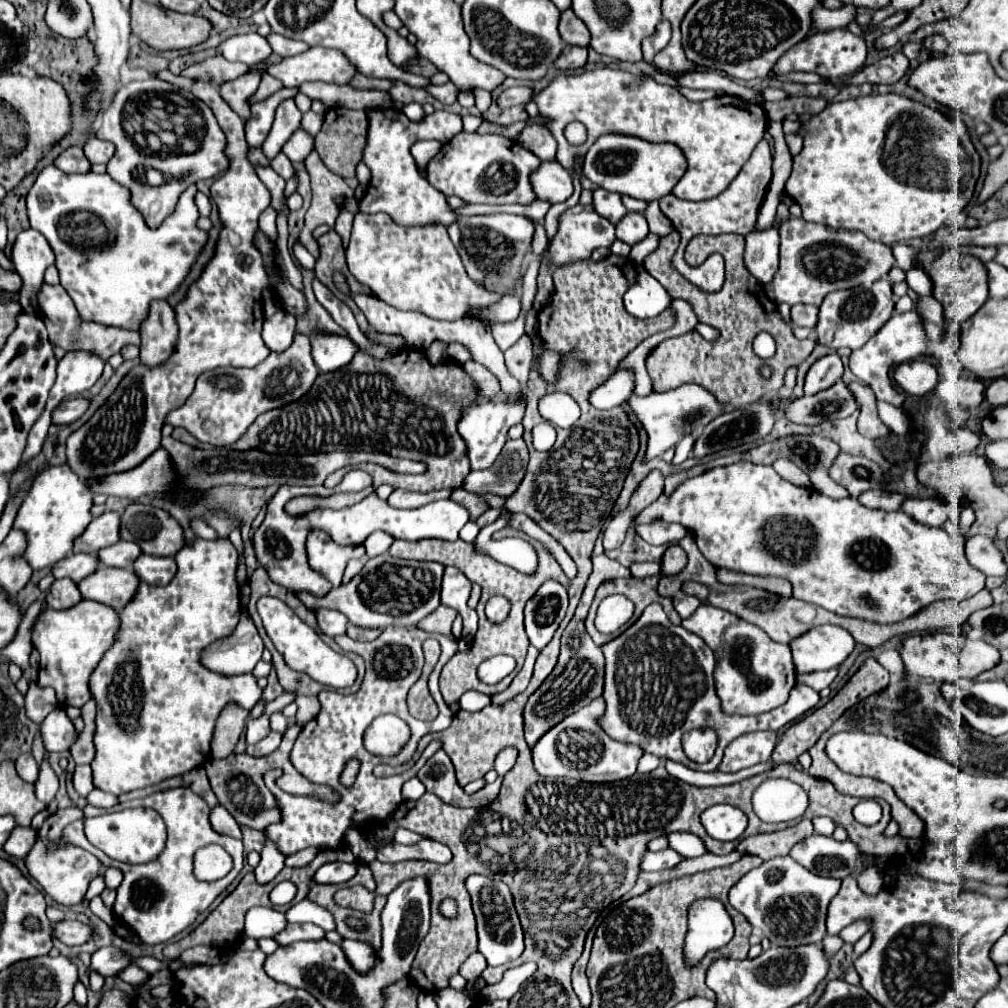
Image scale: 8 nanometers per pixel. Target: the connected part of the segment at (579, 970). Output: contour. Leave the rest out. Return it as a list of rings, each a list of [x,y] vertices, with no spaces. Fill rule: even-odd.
[[[589,933],[589,937],[585,939],[583,955],[581,955],[581,959],[573,965],[573,973],[571,973],[571,977],[573,977],[573,989],[575,989],[575,993],[577,993],[579,1001],[581,1001],[581,1005],[585,1005],[585,1007],[589,1007],[589,1003],[591,1003],[591,991],[589,991],[589,983],[587,983],[587,977],[585,977],[585,963],[587,963],[587,959],[589,959],[589,951],[591,951],[591,933]]]

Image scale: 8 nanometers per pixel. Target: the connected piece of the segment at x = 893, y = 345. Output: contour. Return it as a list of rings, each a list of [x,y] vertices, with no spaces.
[[[915,309],[907,311],[907,313],[893,313],[889,323],[885,323],[885,327],[881,327],[881,331],[877,331],[877,335],[873,335],[873,339],[869,339],[869,343],[865,343],[865,347],[851,353],[849,369],[853,371],[853,375],[857,379],[861,379],[863,383],[867,383],[873,389],[877,399],[899,407],[903,403],[903,395],[899,395],[893,389],[891,379],[889,379],[889,369],[895,365],[901,365],[903,361],[921,357],[925,353],[925,347],[927,347],[927,337],[925,337],[919,313]]]

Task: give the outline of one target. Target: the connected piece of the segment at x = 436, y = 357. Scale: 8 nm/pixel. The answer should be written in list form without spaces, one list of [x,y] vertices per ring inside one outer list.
[[[441,341],[433,343],[433,345],[431,345],[431,347],[425,351],[425,355],[427,355],[429,363],[433,363],[433,365],[439,365],[439,363],[443,363],[443,361],[447,359],[447,353],[445,353],[445,349],[447,349],[447,345],[445,345],[445,343],[441,343]]]

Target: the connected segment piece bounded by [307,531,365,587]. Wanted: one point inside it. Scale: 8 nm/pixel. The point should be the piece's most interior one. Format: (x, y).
(324, 555)

